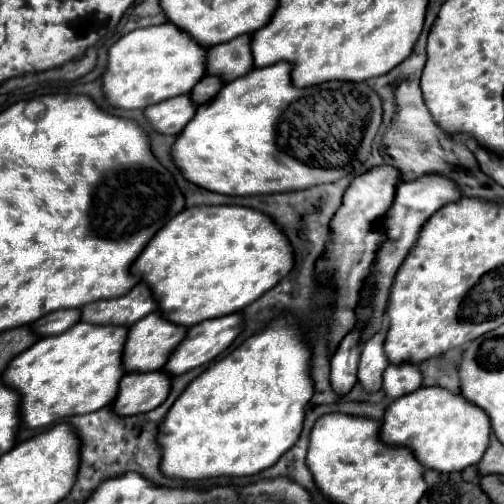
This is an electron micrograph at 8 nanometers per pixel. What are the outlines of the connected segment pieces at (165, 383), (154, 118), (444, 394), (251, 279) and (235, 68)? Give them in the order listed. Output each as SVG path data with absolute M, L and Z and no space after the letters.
M164 370L128 372L120 380L120 396L112 408L118 416L144 414L160 406L172 390L172 376Z
M190 94L176 96L172 100L164 100L164 104L154 104L146 108L146 116L152 126L162 134L180 134L186 124L194 118L198 104L192 102Z
M418 388L416 392L390 402L380 428L380 442L412 450L424 468L436 472L458 472L478 464L484 448L488 448L488 438L488 416L478 406L446 388Z
M194 206L172 218L148 242L132 270L150 284L164 318L182 326L194 326L208 318L220 318L244 310L264 292L274 288L294 268L294 248L284 230L268 214L248 206Z
M242 34L230 42L216 44L208 50L208 74L220 74L224 82L232 82L254 68L250 34Z

